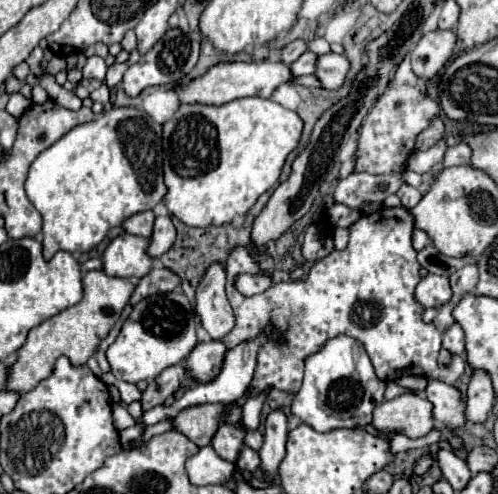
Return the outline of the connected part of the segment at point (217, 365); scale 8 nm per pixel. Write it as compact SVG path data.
M220 340L200 342L186 358L186 376L196 382L210 382L222 368L226 346Z

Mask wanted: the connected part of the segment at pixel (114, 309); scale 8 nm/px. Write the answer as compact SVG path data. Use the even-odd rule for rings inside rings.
M102 270L86 272L82 278L82 286L84 286L84 298L78 304L62 310L60 314L48 318L46 322L30 330L26 344L16 350L16 360L8 366L8 378L4 390L18 394L30 392L40 380L50 376L58 356L68 356L74 366L84 364L96 352L100 340L106 338L110 328L118 322L126 302L134 292L134 284L130 280L110 278Z

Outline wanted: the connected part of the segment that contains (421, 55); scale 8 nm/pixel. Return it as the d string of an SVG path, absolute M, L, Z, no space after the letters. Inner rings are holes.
M432 30L422 36L418 46L412 50L412 70L418 76L432 78L438 74L454 52L458 36L454 30Z

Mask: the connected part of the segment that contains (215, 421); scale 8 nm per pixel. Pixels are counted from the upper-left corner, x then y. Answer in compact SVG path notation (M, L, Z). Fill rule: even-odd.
M200 404L184 408L176 418L172 418L172 428L192 440L196 446L208 446L218 424L222 422L222 412L226 404Z

